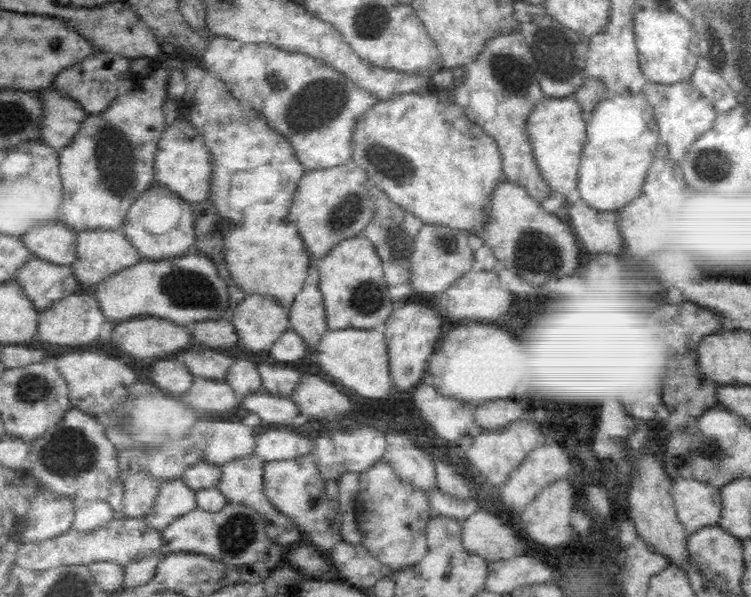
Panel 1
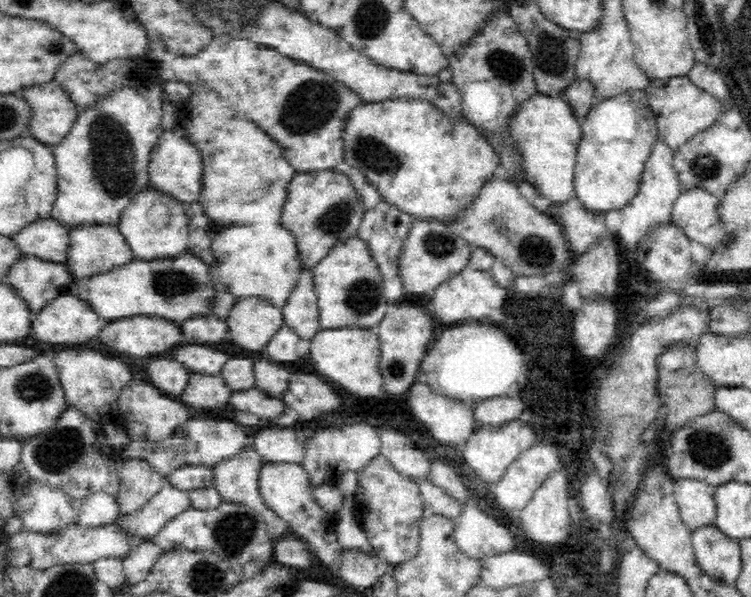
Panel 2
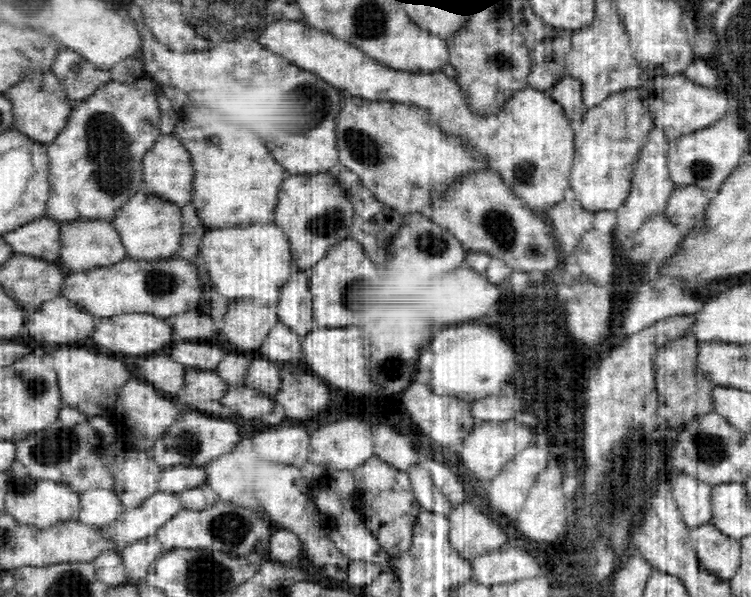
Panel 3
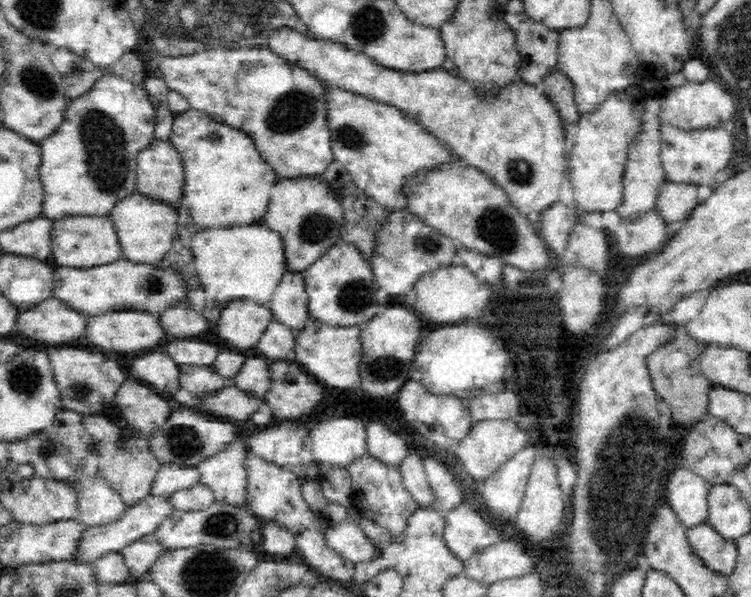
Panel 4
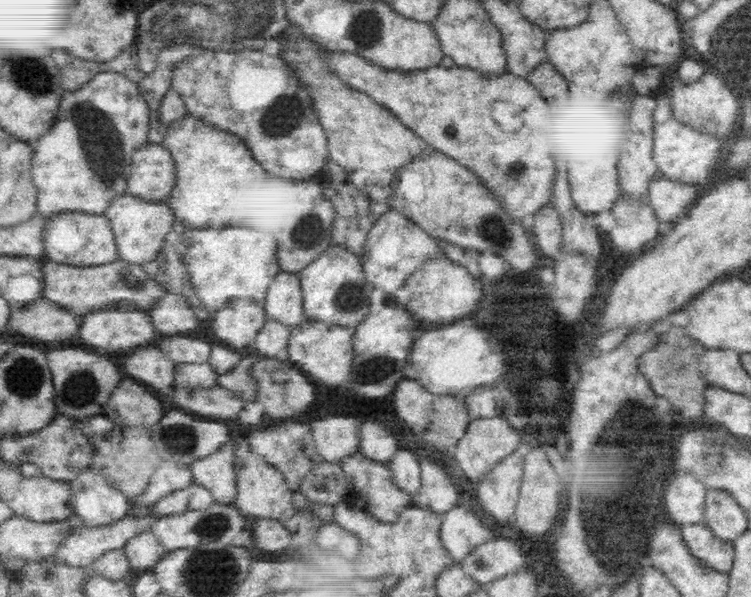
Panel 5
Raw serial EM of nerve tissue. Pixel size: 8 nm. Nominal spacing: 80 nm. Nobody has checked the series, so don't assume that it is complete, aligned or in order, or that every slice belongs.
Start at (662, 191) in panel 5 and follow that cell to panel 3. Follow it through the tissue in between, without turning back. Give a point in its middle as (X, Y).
(683, 207)

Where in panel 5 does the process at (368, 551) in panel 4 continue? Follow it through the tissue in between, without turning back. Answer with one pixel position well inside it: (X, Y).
(332, 538)

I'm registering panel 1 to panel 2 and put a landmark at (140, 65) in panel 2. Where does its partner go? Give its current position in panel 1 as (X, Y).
(140, 65)

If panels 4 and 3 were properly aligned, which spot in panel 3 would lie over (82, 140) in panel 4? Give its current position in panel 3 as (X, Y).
(82, 140)

